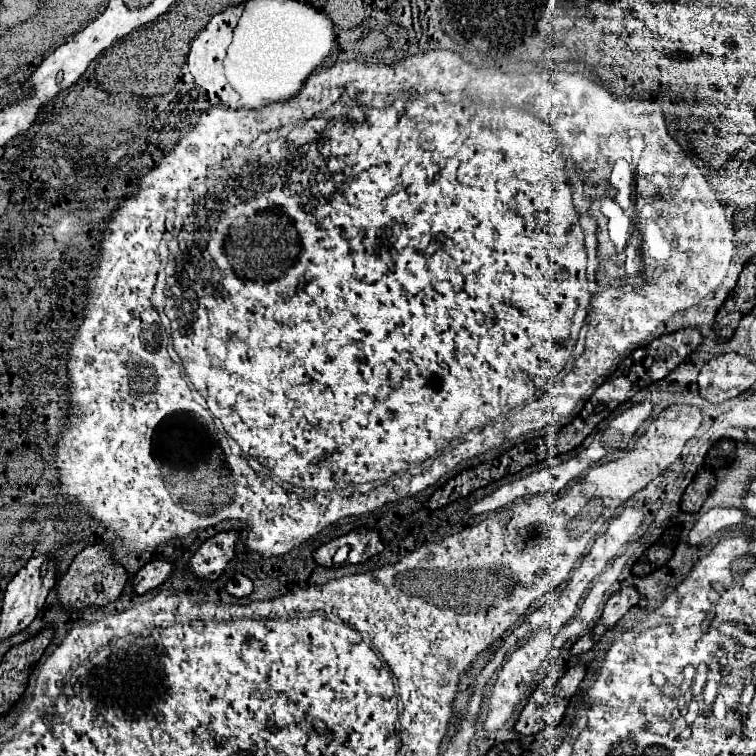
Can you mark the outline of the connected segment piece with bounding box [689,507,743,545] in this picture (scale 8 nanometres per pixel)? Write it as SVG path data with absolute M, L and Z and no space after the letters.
M713 507L699 517L699 521L689 531L689 543L697 545L713 533L727 529L731 525L739 525L743 521L743 511L737 507Z

